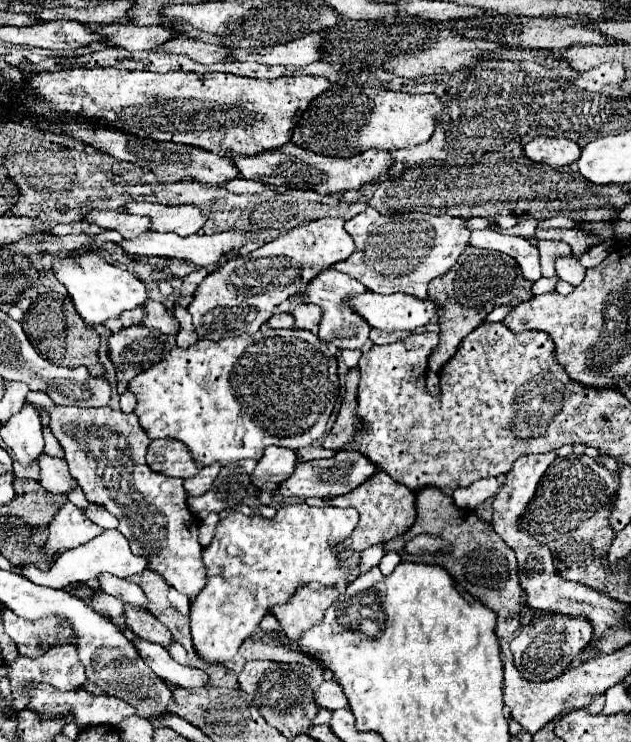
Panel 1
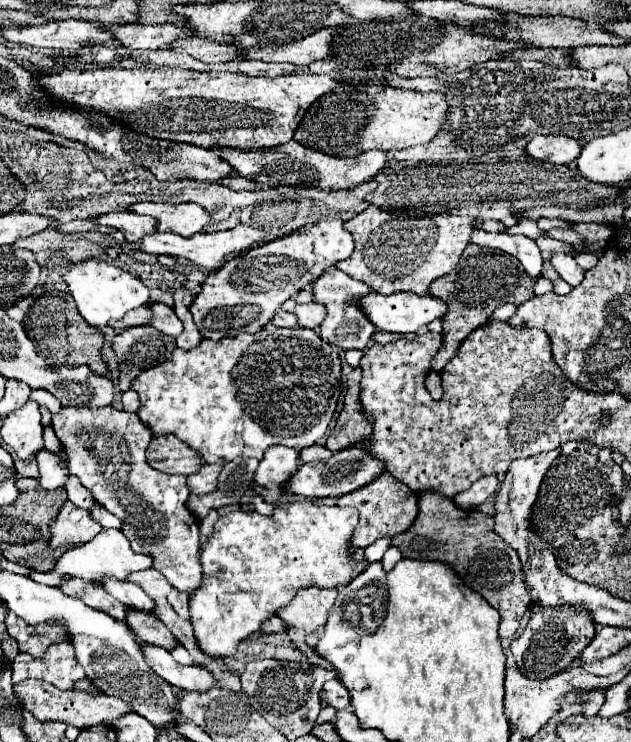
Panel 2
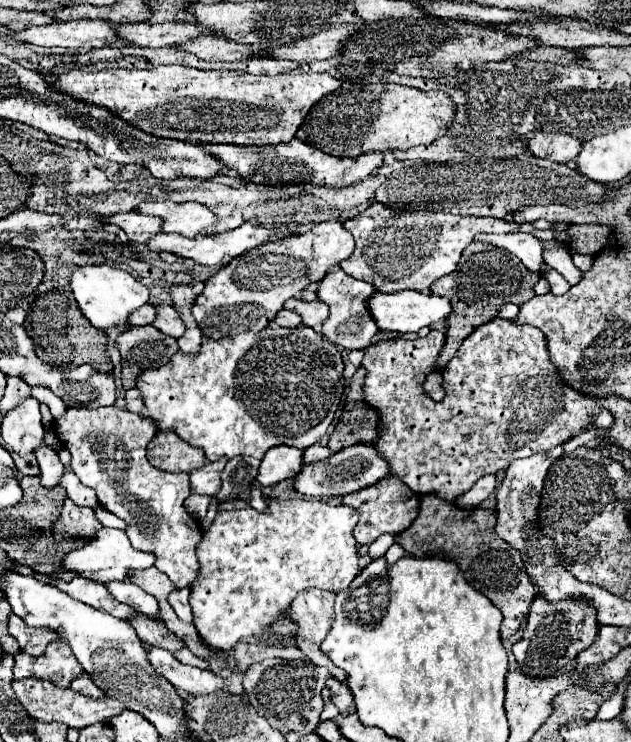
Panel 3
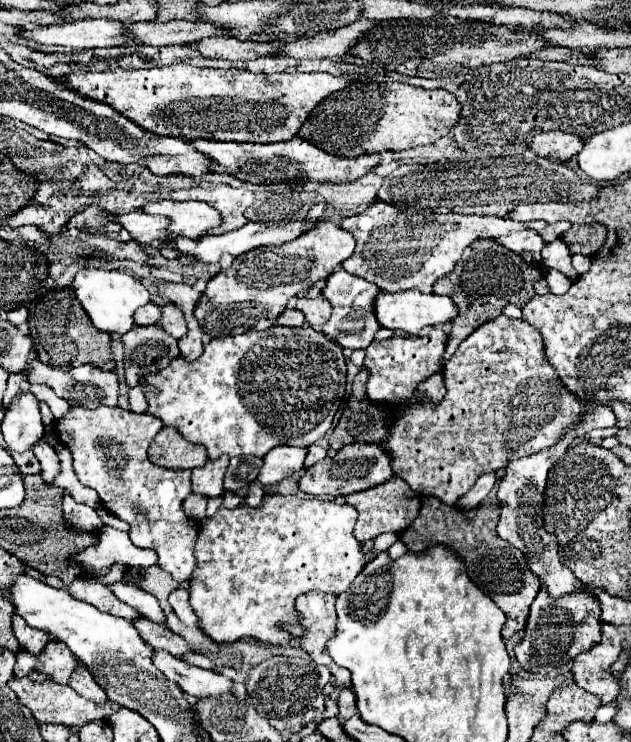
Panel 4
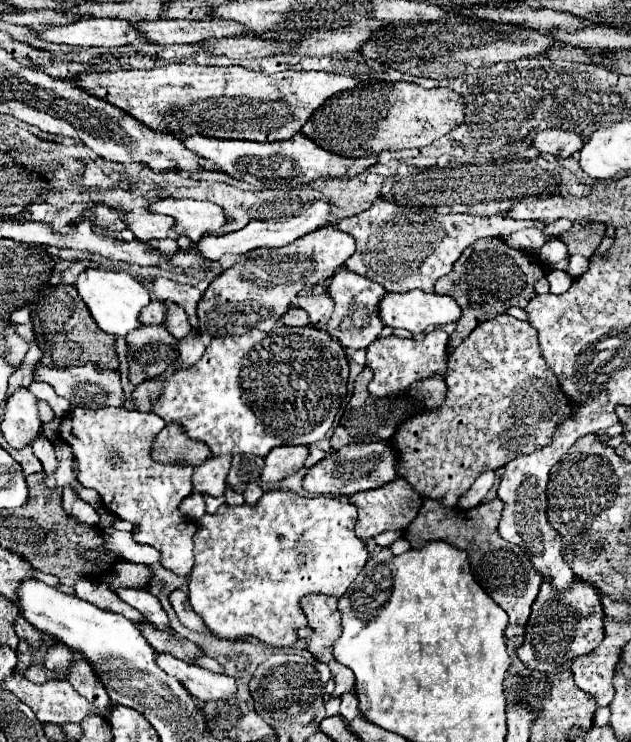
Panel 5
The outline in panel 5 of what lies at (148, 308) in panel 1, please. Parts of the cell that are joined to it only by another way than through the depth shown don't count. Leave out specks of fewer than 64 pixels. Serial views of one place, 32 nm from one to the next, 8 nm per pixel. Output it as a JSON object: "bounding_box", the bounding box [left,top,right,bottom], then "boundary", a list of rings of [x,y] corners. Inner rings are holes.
{"bounding_box":[164,302,190,340],"boundary":[[[166,302],[166,306],[168,306],[168,310],[166,310],[166,316],[168,318],[164,320],[164,326],[168,328],[168,332],[172,332],[172,336],[176,340],[188,336],[190,334],[190,324],[188,324],[186,312],[180,306],[172,304],[172,302]]]}

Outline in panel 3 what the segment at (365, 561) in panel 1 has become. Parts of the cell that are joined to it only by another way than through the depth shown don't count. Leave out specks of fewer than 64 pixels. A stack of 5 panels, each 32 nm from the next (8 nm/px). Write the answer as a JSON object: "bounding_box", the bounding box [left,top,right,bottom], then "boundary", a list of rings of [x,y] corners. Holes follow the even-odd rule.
{"bounding_box":[368,534,394,560],"boundary":[[[390,534],[380,536],[380,538],[378,538],[374,544],[370,544],[370,546],[368,546],[368,556],[370,556],[372,560],[382,558],[382,556],[386,554],[386,550],[388,550],[392,544],[394,544],[394,538],[392,538]]]}

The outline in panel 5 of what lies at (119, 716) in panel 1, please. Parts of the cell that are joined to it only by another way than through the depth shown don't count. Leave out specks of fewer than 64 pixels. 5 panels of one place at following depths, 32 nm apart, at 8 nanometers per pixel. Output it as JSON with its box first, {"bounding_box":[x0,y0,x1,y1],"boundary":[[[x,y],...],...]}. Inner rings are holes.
{"bounding_box":[4,674,112,724],"boundary":[[[12,674],[10,678],[6,678],[4,682],[4,688],[10,690],[12,694],[18,696],[18,700],[22,700],[24,704],[28,704],[32,708],[32,712],[36,714],[36,718],[40,722],[50,722],[50,724],[68,724],[68,722],[74,722],[74,724],[80,724],[86,716],[94,714],[94,716],[102,716],[106,718],[110,712],[112,712],[112,704],[104,710],[98,710],[94,708],[86,698],[82,698],[70,682],[60,682],[60,680],[48,680],[44,684],[34,684],[30,682],[28,678],[22,678],[18,674]]]}

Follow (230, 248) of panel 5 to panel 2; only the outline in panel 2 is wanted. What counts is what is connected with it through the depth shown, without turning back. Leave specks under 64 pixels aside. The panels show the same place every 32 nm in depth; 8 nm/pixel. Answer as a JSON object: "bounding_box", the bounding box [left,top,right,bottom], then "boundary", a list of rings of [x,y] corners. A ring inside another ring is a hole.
{"bounding_box":[124,226,262,270],"boundary":[[[236,226],[232,230],[212,234],[194,234],[190,238],[182,238],[178,234],[154,232],[154,234],[146,234],[138,242],[126,242],[124,246],[128,250],[140,250],[140,252],[146,252],[146,254],[156,254],[156,256],[168,254],[168,256],[174,256],[174,258],[186,258],[186,260],[194,262],[196,266],[202,266],[202,268],[210,270],[210,268],[218,268],[222,261],[226,262],[239,256],[242,250],[246,250],[254,242],[262,242],[262,230],[256,230],[256,228],[250,228],[250,226]]]}

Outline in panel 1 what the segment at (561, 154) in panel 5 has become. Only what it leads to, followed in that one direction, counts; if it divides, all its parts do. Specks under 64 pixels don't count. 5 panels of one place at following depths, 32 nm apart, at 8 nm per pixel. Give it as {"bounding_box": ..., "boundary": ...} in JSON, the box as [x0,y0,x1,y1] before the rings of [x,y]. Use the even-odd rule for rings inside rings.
{"bounding_box":[524,138,580,166],"boundary":[[[534,138],[524,146],[524,156],[548,166],[568,166],[578,160],[580,146],[566,138]]]}

